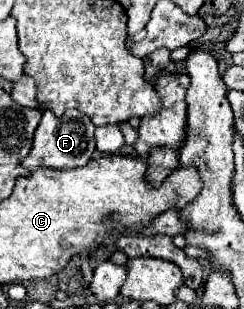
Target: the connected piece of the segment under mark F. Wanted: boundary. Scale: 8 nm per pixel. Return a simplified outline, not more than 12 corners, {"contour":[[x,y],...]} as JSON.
{"contour":[[49,109],[23,167],[73,169],[95,155],[95,125]]}

